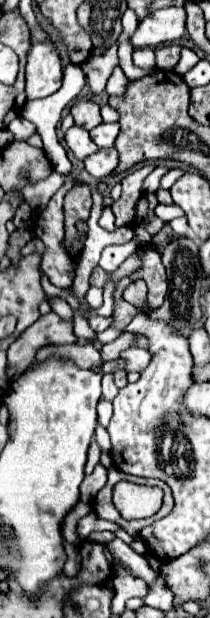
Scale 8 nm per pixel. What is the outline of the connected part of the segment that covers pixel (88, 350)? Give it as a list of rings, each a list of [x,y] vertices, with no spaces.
[[[75,343],[73,345],[47,345],[39,351],[39,361],[45,361],[53,355],[73,359],[75,365],[79,365],[79,369],[93,369],[93,367],[103,365],[103,359],[93,345],[75,345]]]

